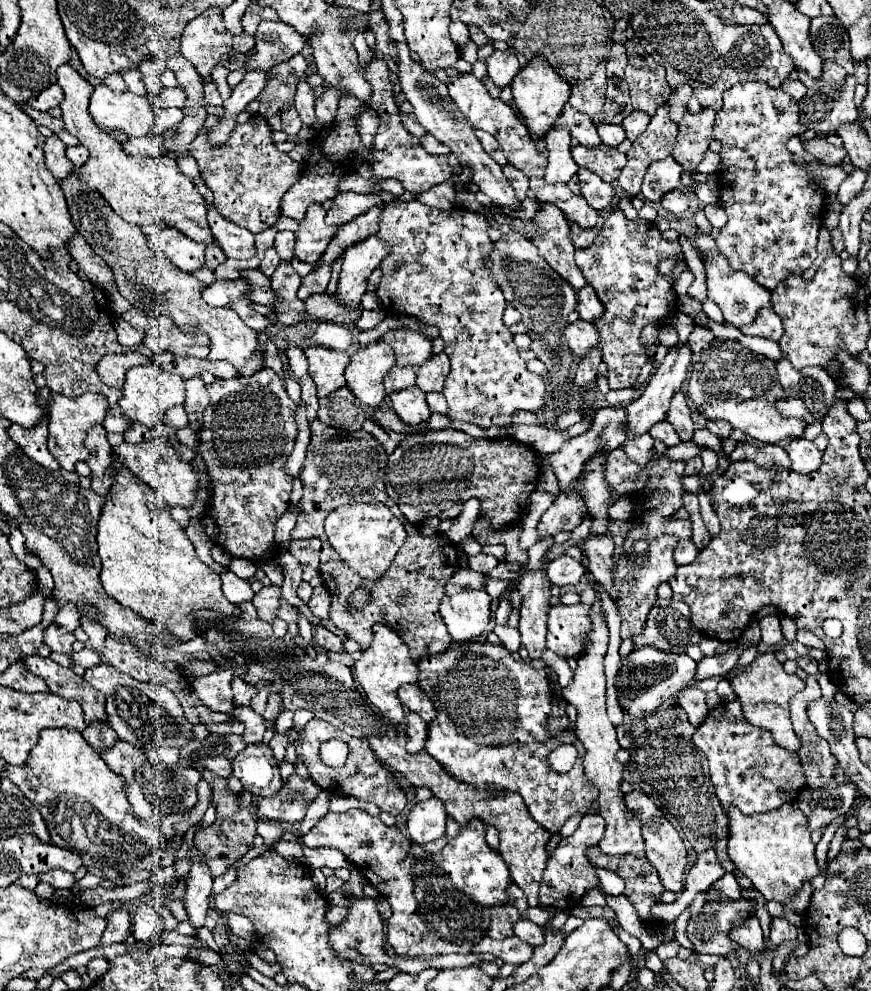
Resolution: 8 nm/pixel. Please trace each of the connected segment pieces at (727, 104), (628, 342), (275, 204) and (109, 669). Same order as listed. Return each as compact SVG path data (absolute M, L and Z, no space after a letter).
M739 82L729 88L723 94L723 108L715 118L715 138L723 146L719 172L721 206L727 214L727 224L719 230L717 246L733 270L749 274L767 290L773 290L789 274L803 274L817 258L815 246L825 208L825 192L813 180L811 172L795 166L791 160L785 144L799 132L805 132L805 126L799 122L797 102L781 88L769 88L761 82Z
M621 210L611 212L599 230L595 242L575 252L575 262L583 272L587 284L591 284L605 306L605 312L593 322L603 350L603 362L609 372L609 388L623 390L631 388L639 376L639 370L647 362L645 348L639 340L641 330L647 324L663 324L665 318L675 314L673 306L669 306L669 288L677 280L677 276L685 270L685 262L679 260L675 272L669 278L663 278L657 272L657 262L667 256L679 256L679 242L663 240L661 232L653 222L645 222L641 218L627 220Z
M209 114L205 120L205 132L201 132L197 140L193 140L193 144L189 146L189 154L197 160L203 172L203 180L215 196L217 212L253 234L265 232L281 216L279 202L283 194L301 178L303 164L291 160L285 152L275 150L271 128L261 116L253 116L249 122L237 124L227 144L211 150L211 146L207 144L207 130L217 124L219 118Z
M97 664L93 668L85 670L83 676L93 688L105 694L107 698L107 716L111 722L111 728L117 732L117 736L125 742L131 742L133 746L141 750L153 750L161 746L175 746L181 748L191 736L191 724L183 716L183 708L177 700L177 696L167 688L151 682L137 682L135 678L119 672L111 664Z

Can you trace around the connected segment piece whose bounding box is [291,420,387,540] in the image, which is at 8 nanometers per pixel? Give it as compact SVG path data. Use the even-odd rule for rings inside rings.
M315 420L311 424L311 442L307 448L307 460L301 470L301 484L303 484L303 498L299 502L297 526L293 528L291 536L295 540L301 538L315 538L319 536L325 540L323 522L325 518L343 504L353 502L383 502L383 476L385 476L385 460L387 454L383 446L365 430L359 432L337 432Z

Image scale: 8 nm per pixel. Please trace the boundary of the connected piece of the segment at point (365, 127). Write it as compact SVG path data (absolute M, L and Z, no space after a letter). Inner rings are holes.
M365 108L365 112L357 118L357 122L359 122L361 140L363 140L365 144L373 144L373 136L375 136L375 132L377 132L377 128L379 128L379 120L377 120L375 112L373 112L371 108Z

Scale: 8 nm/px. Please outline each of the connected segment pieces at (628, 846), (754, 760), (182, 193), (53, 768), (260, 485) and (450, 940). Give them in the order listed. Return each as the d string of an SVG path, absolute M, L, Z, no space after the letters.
M587 574L587 582L591 584L591 588L595 590L597 598L595 604L591 606L589 618L591 618L591 632L587 634L587 646L579 652L577 656L577 668L575 668L575 676L573 682L561 690L561 696L575 706L577 710L577 728L575 728L575 736L583 742L585 746L585 758L583 758L583 770L587 780L599 790L599 814L605 818L607 828L605 828L605 836L599 842L599 848L607 854L607 856L625 856L629 852L635 852L639 856L645 856L645 848L643 848L643 840L641 840L641 826L637 816L633 816L623 800L623 792L619 790L619 782L623 776L623 766L615 760L615 754L619 750L617 744L617 736L615 736L615 728L607 718L607 704L605 704L605 672L603 672L603 656L607 652L607 644L609 644L609 630L607 630L607 622L605 622L605 610L601 606L601 598L599 598L599 584L593 580L591 574Z
M739 700L721 702L713 708L707 720L695 730L693 744L709 760L709 778L725 812L729 806L739 808L747 816L769 812L781 804L795 802L799 790L807 786L797 752L777 746L767 730L749 724Z
M71 64L61 66L57 70L57 84L63 88L65 98L59 104L63 110L65 130L73 134L79 144L89 150L89 160L77 170L77 176L83 184L97 190L107 204L125 221L138 225L147 236L157 234L163 228L177 228L199 244L209 246L213 242L213 234L207 226L207 208L203 204L201 194L193 186L193 182L179 170L179 164L171 156L145 158L145 156L129 156L121 150L121 144L111 136L103 134L89 116L89 96L93 86L85 82Z
M47 728L39 732L39 742L25 766L7 765L3 776L41 812L53 844L79 854L85 866L111 866L123 874L131 868L149 870L153 864L159 864L167 846L163 834L151 824L137 820L125 796L121 776L109 770L79 730Z
M261 368L251 376L241 378L217 378L213 384L207 386L209 392L209 406L203 416L203 430L199 434L201 454L209 466L209 476L213 484L211 506L205 516L205 530L215 546L221 550L247 558L251 562L269 562L273 558L275 548L275 522L285 514L289 506L291 486L293 482L285 476L285 456L293 450L297 426L293 420L295 402L287 396L285 382L275 370Z
M351 808L343 814L329 812L323 816L305 836L305 846L309 848L337 848L351 864L379 890L381 896L391 904L393 916L387 920L387 942L393 946L395 954L407 958L437 956L437 954L469 954L469 948L477 944L489 926L489 908L507 902L507 886L511 882L509 868L499 852L491 850L485 842L485 824L481 820L469 820L461 826L459 834L447 842L447 846L429 858L429 854L419 854L417 844L413 844L397 826L385 826L379 818L369 816L359 808Z

